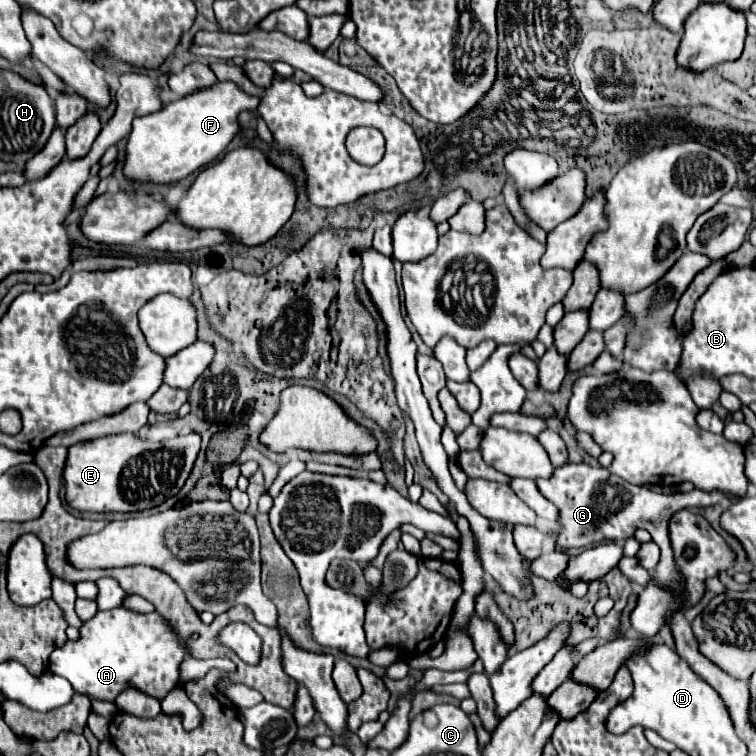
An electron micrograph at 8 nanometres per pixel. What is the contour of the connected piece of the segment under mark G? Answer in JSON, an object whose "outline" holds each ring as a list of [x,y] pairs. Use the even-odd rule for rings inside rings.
{"outline":[[[564,464],[552,472],[546,480],[536,480],[538,490],[544,498],[548,498],[558,508],[558,550],[566,552],[572,548],[592,548],[602,542],[626,540],[634,534],[634,530],[644,528],[652,534],[652,540],[660,546],[662,556],[654,570],[654,578],[662,586],[676,588],[680,576],[676,574],[674,556],[668,538],[668,520],[674,512],[682,508],[700,508],[700,506],[716,506],[738,500],[738,496],[726,496],[726,492],[702,492],[694,488],[692,492],[676,492],[676,494],[656,494],[644,486],[634,486],[620,476],[612,476],[606,468],[592,468],[586,464]]]}

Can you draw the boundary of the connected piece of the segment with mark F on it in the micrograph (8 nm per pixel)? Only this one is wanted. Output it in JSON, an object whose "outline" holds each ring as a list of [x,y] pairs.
{"outline":[[[218,82],[212,88],[166,104],[160,112],[136,118],[126,140],[126,156],[122,166],[124,178],[128,182],[150,184],[176,184],[184,180],[192,172],[216,160],[216,156],[240,130],[238,114],[242,110],[258,108],[258,104],[258,96],[244,94],[232,82]]]}

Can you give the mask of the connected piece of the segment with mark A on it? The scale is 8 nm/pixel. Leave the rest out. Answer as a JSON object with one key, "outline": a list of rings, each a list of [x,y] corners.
{"outline":[[[112,608],[84,622],[78,640],[66,640],[64,646],[54,650],[48,668],[66,678],[76,692],[98,700],[114,702],[126,688],[136,688],[162,700],[178,684],[178,666],[184,656],[186,650],[156,612],[134,614],[124,608]]]}

